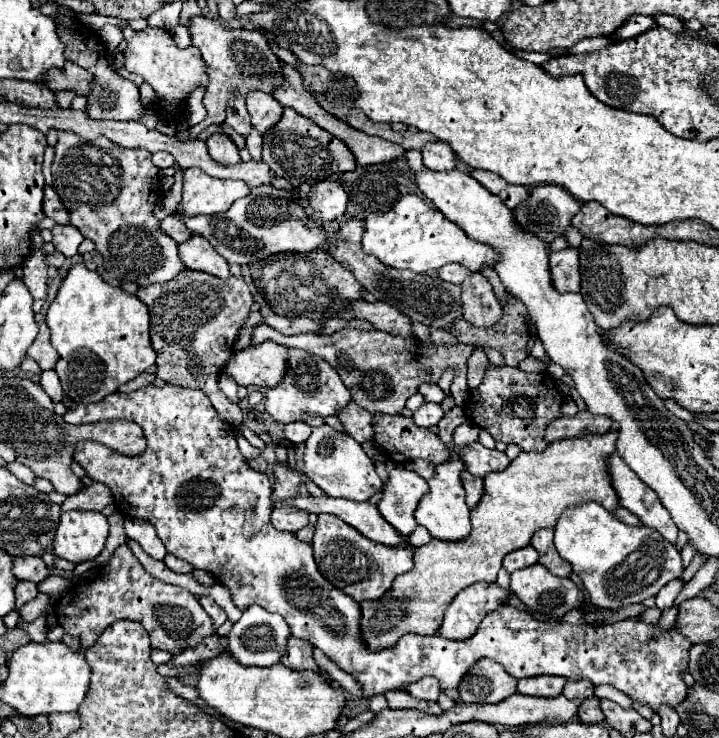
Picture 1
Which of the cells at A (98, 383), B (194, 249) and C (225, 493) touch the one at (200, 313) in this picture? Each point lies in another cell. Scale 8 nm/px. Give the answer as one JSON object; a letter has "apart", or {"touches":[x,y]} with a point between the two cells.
{"A":{"touches":[149,326]},"B":{"touches":[209,273]},"C":{"touches":[207,397]}}

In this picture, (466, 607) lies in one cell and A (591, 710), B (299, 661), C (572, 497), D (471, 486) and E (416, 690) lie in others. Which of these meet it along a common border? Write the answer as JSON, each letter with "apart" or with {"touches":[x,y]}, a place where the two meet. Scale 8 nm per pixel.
{"A":"apart","B":"apart","C":{"touches":[456,595]},"D":"apart","E":"apart"}

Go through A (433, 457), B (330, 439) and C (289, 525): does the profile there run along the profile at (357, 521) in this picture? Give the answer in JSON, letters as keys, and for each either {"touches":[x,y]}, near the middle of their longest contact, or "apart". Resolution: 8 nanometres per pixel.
{"A":"apart","B":{"touches":[346,499]},"C":{"touches":[299,508]}}

